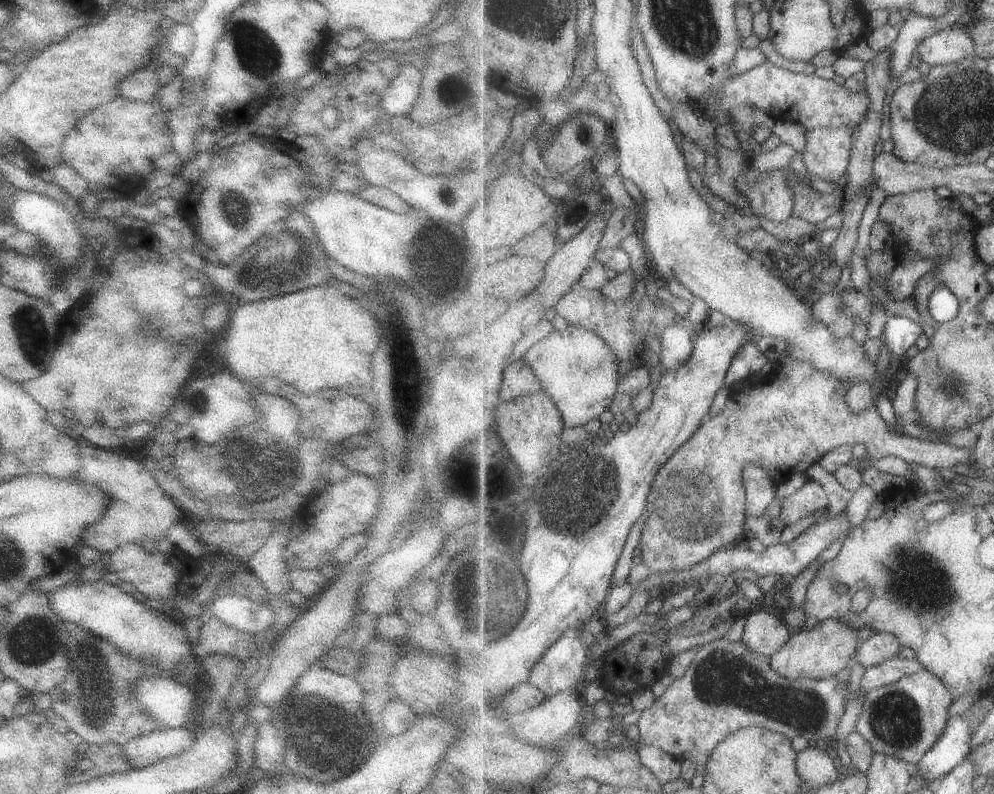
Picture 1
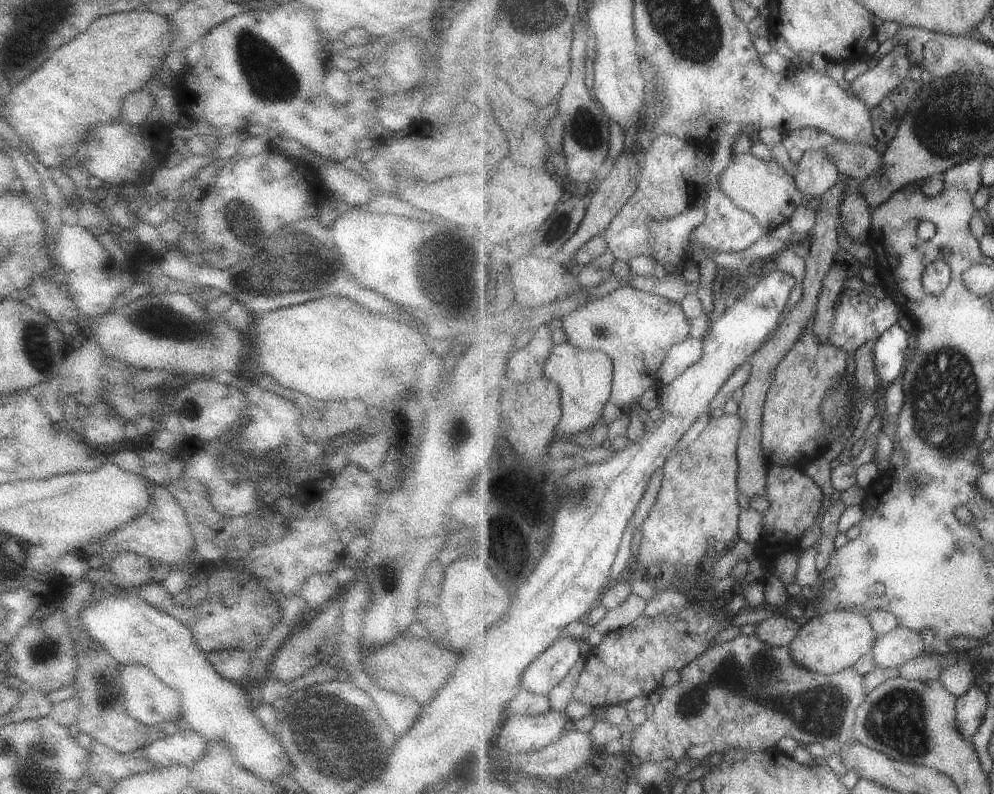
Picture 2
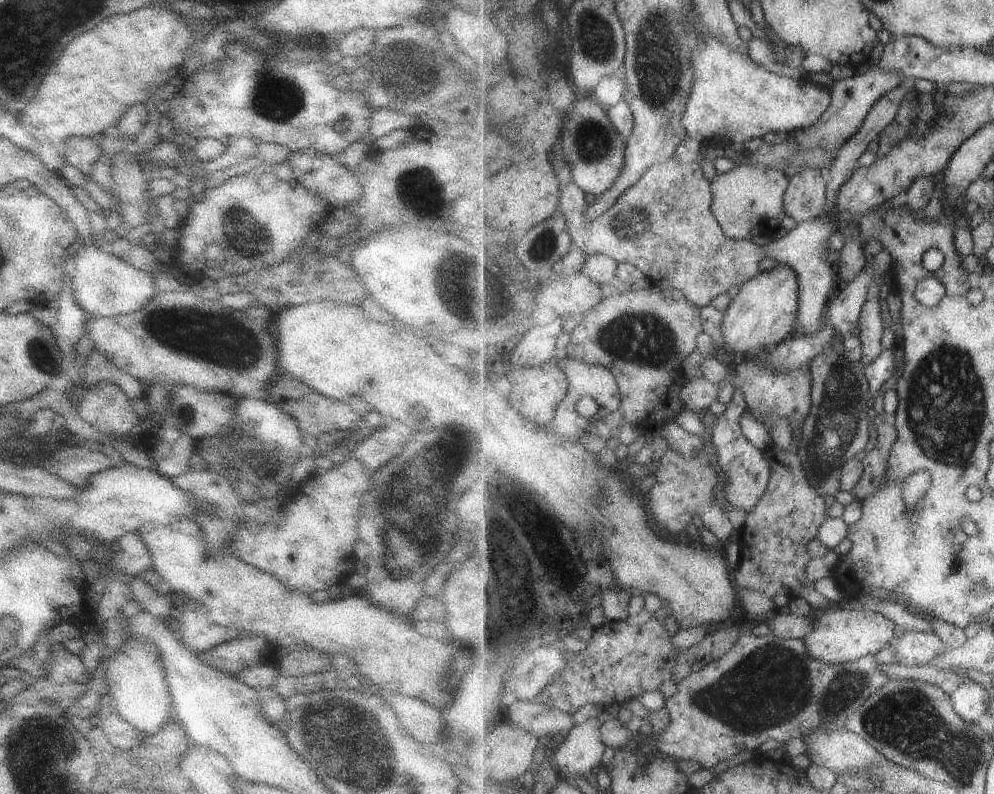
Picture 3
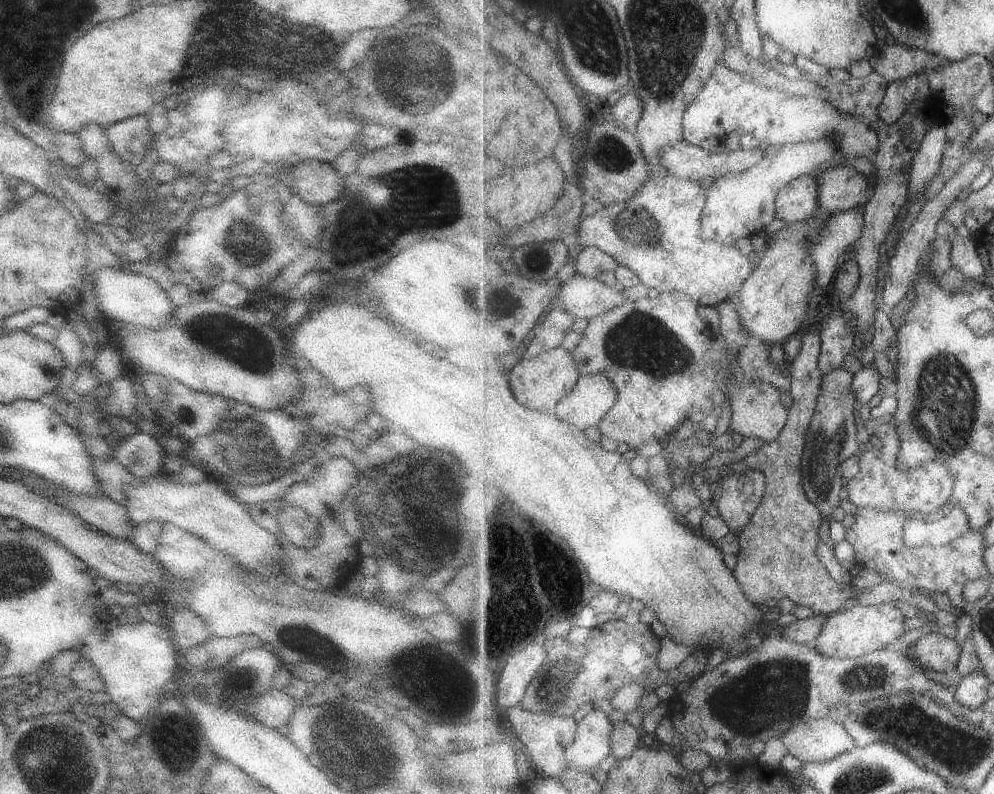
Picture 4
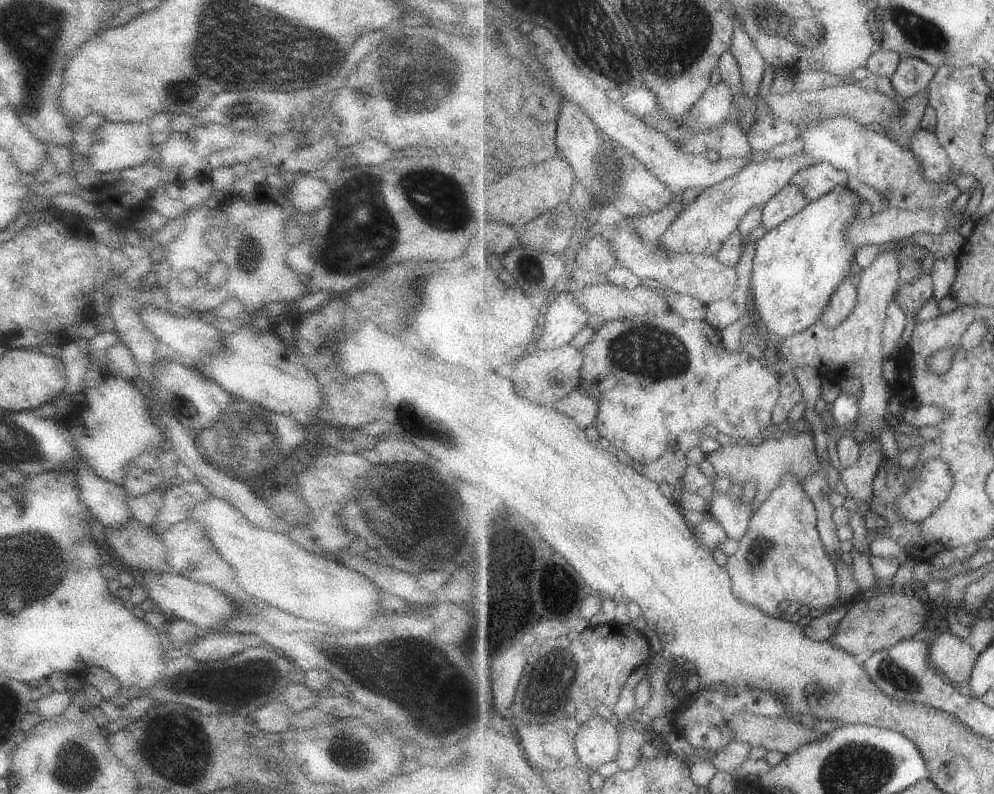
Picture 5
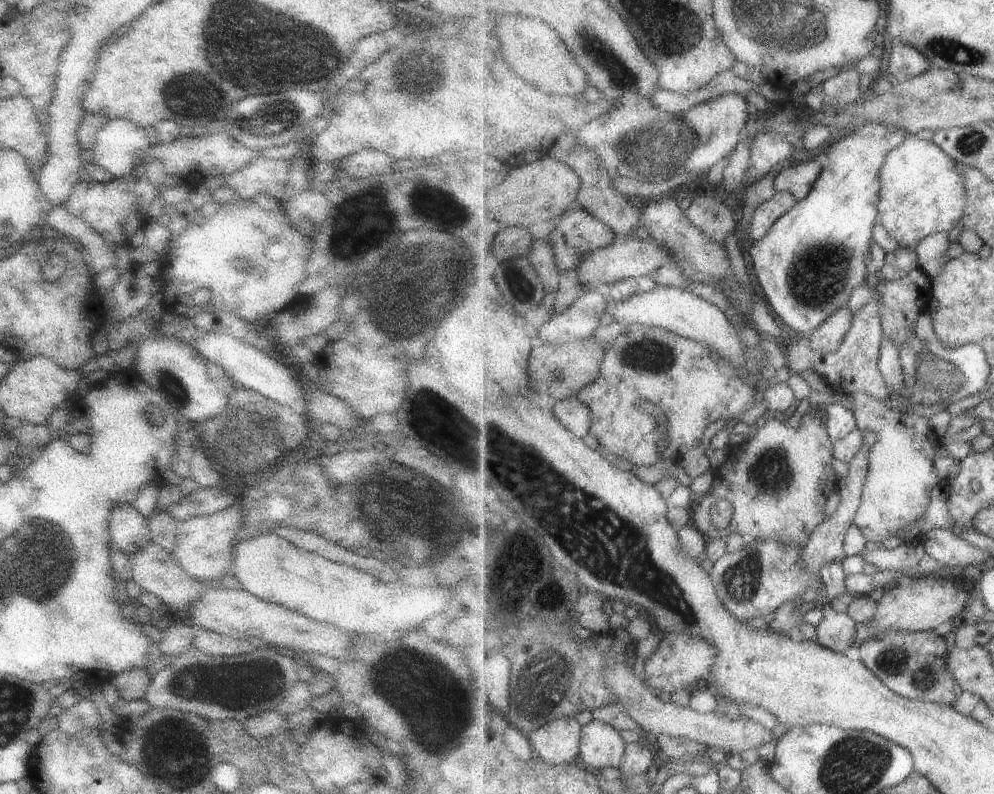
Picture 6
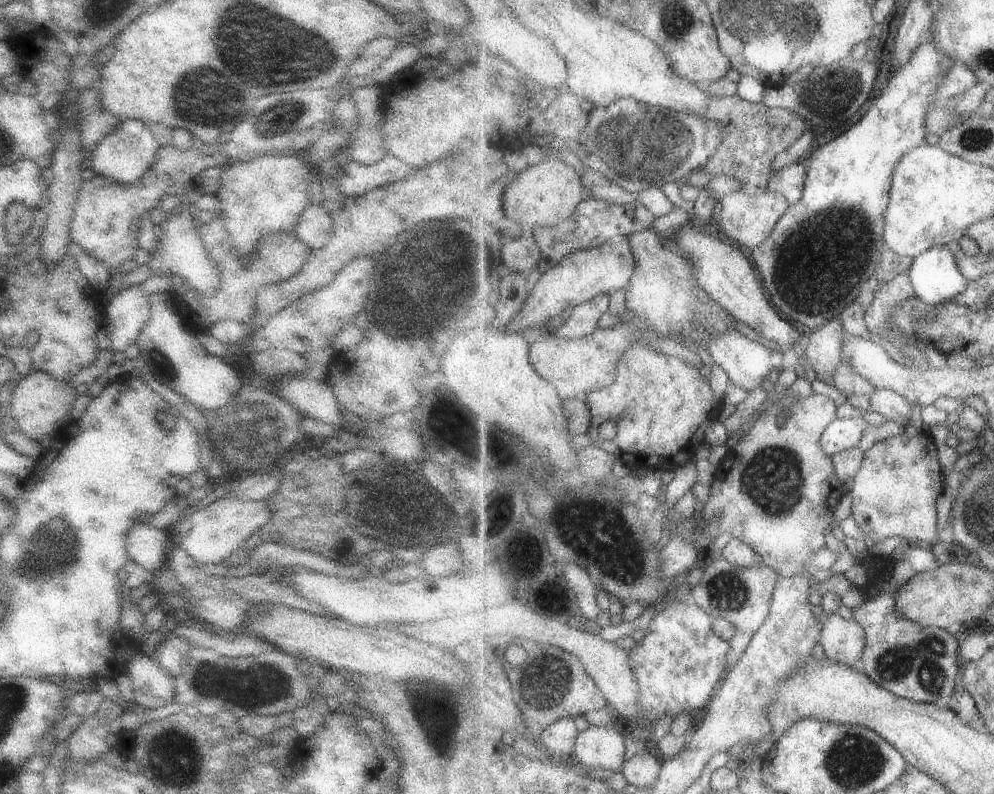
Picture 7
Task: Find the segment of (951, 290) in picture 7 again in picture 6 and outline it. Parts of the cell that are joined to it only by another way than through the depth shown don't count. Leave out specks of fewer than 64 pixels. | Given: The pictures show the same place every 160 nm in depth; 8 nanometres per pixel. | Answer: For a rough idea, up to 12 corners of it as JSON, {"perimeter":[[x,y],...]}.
{"perimeter":[[947,233],[916,246],[919,268],[935,282],[949,261]]}

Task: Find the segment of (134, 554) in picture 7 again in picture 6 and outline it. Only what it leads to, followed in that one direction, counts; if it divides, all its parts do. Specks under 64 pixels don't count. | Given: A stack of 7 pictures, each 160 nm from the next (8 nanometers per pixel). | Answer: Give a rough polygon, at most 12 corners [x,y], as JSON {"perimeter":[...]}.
{"perimeter":[[133,505],[110,512],[110,544],[133,555],[152,542]]}

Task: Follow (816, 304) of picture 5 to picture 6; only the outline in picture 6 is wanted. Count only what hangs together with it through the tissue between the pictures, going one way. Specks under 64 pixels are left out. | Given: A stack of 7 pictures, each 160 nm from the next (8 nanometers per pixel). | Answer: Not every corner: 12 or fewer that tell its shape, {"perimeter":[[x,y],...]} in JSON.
{"perimeter":[[907,129],[818,152],[812,191],[751,245],[767,304],[811,336],[870,280],[880,170]]}

